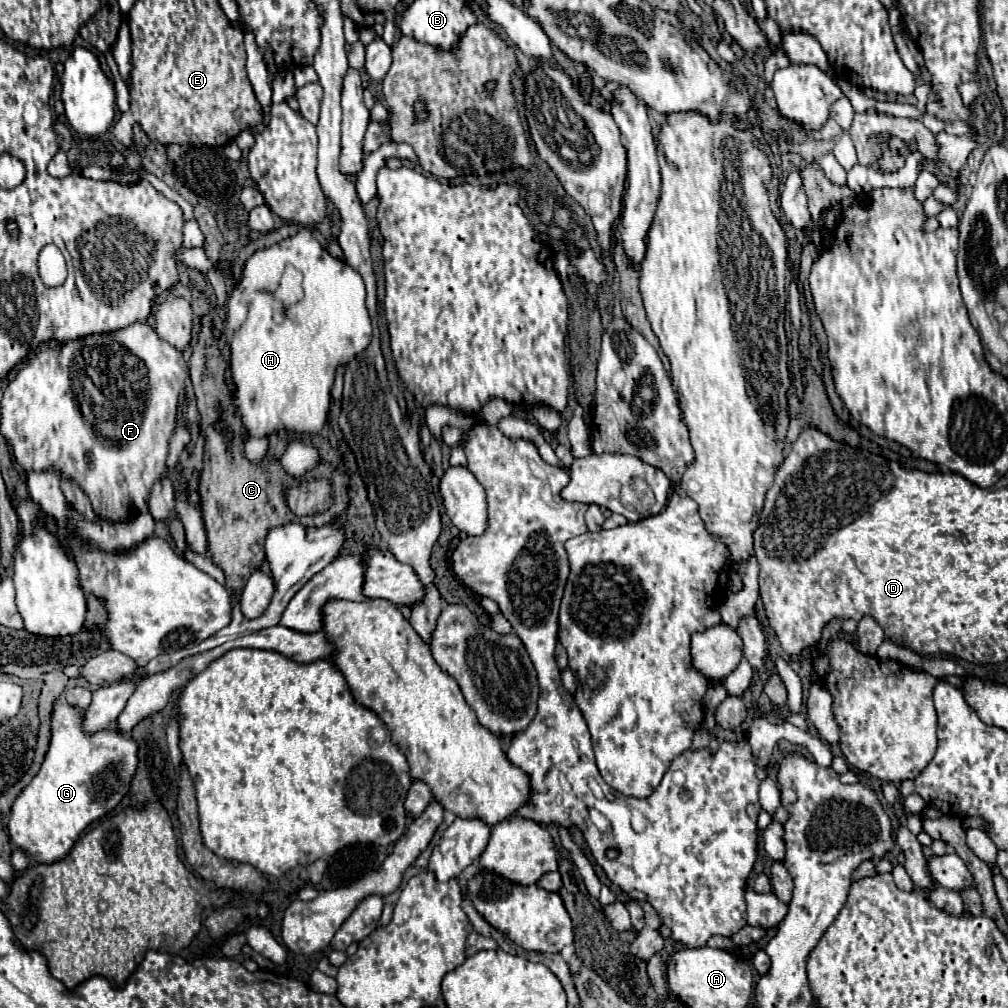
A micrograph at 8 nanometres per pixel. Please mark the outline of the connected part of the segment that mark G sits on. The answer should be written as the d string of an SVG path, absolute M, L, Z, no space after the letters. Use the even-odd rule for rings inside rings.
M56 702L52 710L52 740L44 764L10 808L10 840L34 862L50 864L62 860L86 826L102 818L126 796L136 764L138 744L130 736L112 730L88 736L82 732L80 710Z

